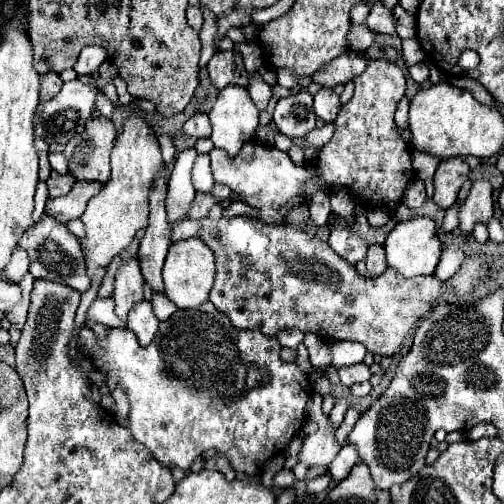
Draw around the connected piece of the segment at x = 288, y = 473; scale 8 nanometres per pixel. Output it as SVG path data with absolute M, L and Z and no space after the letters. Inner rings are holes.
M280 470L280 472L274 476L274 486L280 488L280 490L290 488L294 482L296 482L296 478L294 478L292 470Z

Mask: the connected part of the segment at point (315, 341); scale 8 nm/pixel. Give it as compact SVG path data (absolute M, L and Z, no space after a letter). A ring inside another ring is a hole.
M306 332L304 334L304 344L308 346L308 354L310 354L312 366L318 368L318 370L326 370L330 366L328 344L320 336L316 336L314 332Z

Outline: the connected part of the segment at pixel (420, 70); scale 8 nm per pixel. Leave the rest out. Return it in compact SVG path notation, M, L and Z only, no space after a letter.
M418 62L418 64L410 66L410 76L412 76L412 80L414 80L414 82L422 84L422 82L426 82L426 80L428 80L430 70L428 70L428 66L426 66L424 62Z

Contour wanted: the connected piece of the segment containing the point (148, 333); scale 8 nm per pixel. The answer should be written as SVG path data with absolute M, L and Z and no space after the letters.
M142 300L136 306L132 306L132 310L128 314L128 328L136 334L136 338L142 346L148 346L152 342L154 334L158 332L158 324L160 324L160 320L156 318L152 304L148 300Z

